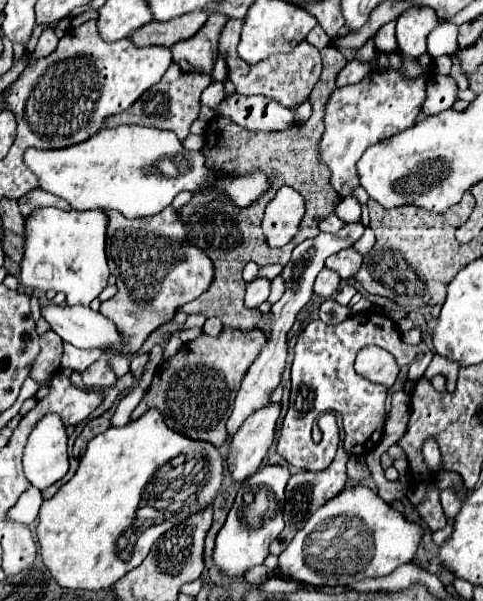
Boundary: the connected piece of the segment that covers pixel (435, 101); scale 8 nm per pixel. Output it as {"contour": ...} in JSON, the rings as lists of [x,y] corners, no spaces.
{"contour":[[[433,76],[427,82],[427,98],[421,106],[421,112],[425,116],[439,114],[441,110],[447,110],[453,106],[457,96],[457,84],[449,76]]]}

